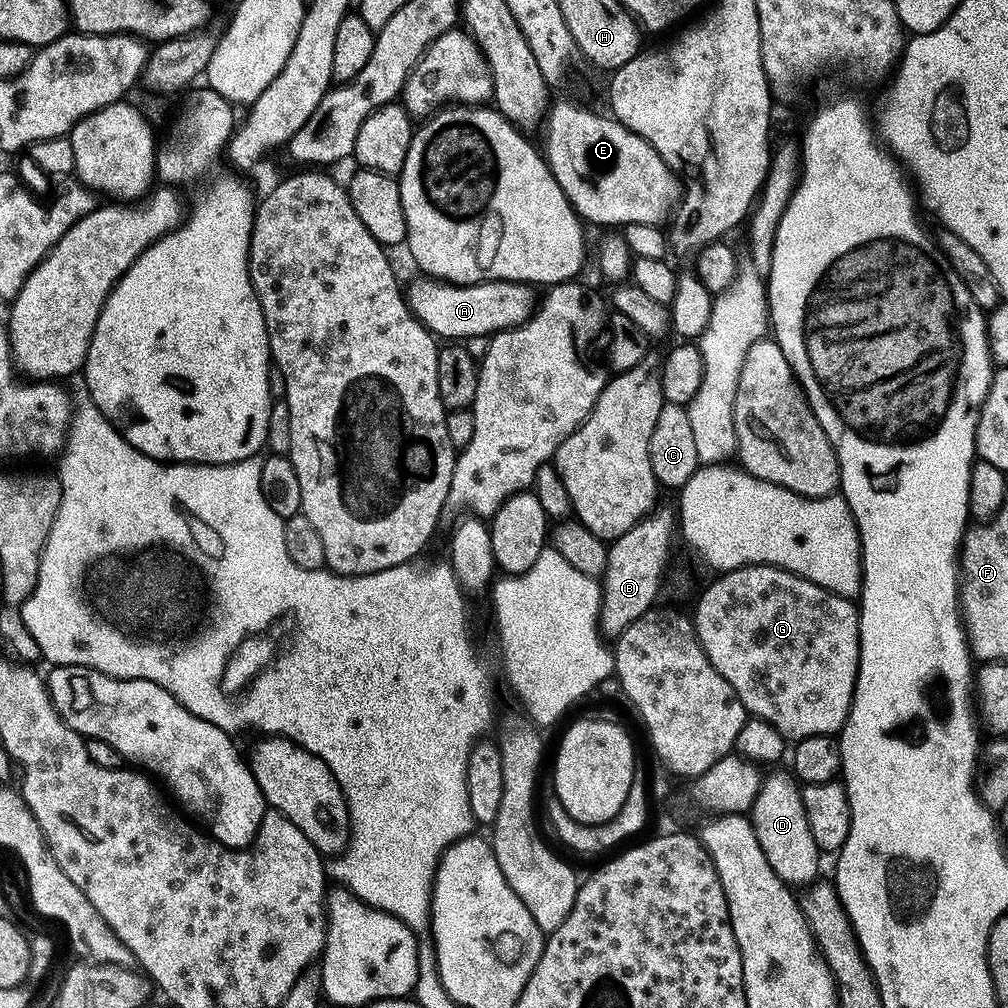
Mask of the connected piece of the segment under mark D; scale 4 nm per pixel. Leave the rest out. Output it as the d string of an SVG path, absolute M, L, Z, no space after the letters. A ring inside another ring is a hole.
M772 772L769 776L767 773L761 779L758 798L754 798L750 813L752 829L758 838L758 846L762 846L762 854L766 854L766 862L770 862L770 870L774 870L784 884L807 886L819 877L816 875L820 872L822 850L818 842L814 842L814 834L810 834L801 785L784 772Z

